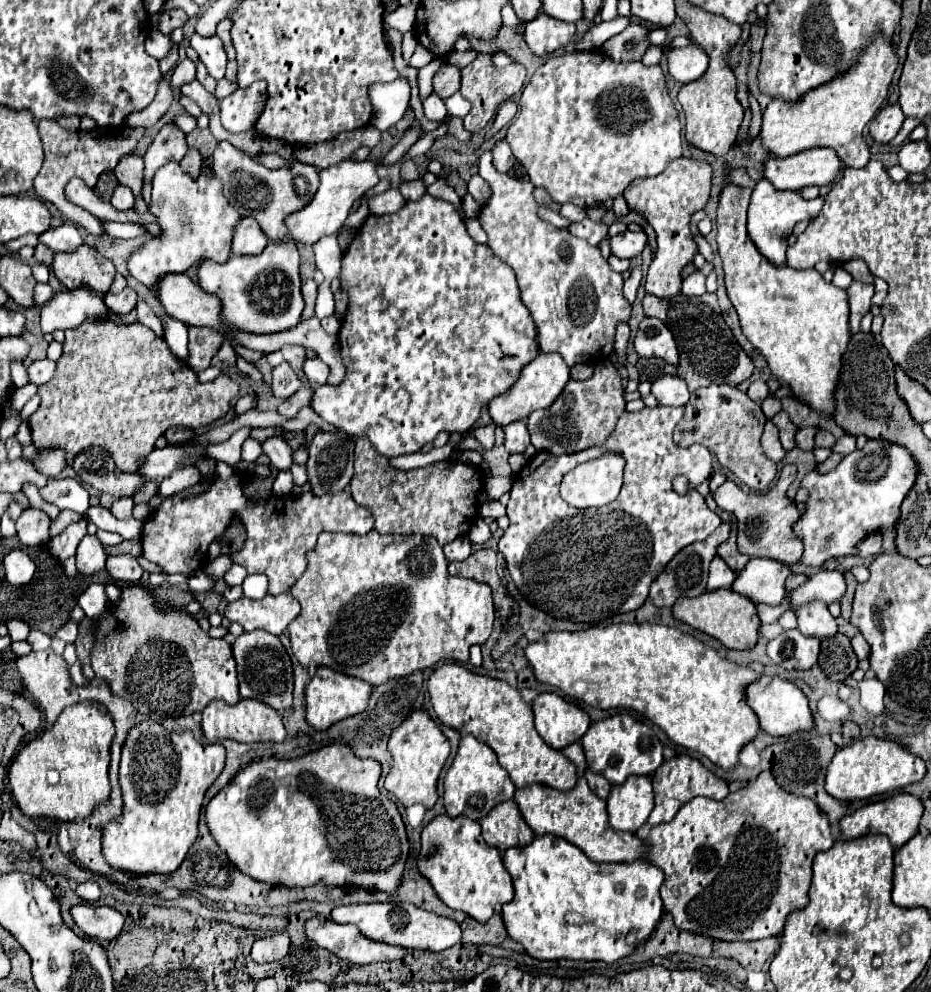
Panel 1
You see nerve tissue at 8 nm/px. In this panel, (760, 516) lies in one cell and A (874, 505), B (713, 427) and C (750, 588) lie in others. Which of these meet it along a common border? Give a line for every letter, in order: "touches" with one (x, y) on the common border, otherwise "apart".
A: touches (798, 535)
B: touches (767, 488)
C: touches (771, 558)

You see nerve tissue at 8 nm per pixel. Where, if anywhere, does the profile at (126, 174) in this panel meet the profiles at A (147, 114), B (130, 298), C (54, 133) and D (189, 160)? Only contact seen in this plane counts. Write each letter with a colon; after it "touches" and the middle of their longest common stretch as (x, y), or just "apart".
A: apart
B: apart
C: touches (121, 160)
D: apart

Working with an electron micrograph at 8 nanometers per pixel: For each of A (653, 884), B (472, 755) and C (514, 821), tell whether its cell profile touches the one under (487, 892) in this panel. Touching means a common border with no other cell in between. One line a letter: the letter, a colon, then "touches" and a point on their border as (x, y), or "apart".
A: touches (511, 879)
B: touches (463, 815)
C: touches (486, 841)

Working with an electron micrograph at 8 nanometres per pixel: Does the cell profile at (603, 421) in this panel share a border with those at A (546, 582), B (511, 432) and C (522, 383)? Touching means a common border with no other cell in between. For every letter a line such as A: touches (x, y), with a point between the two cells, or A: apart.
A: touches (585, 448)
B: touches (528, 432)
C: touches (552, 403)

